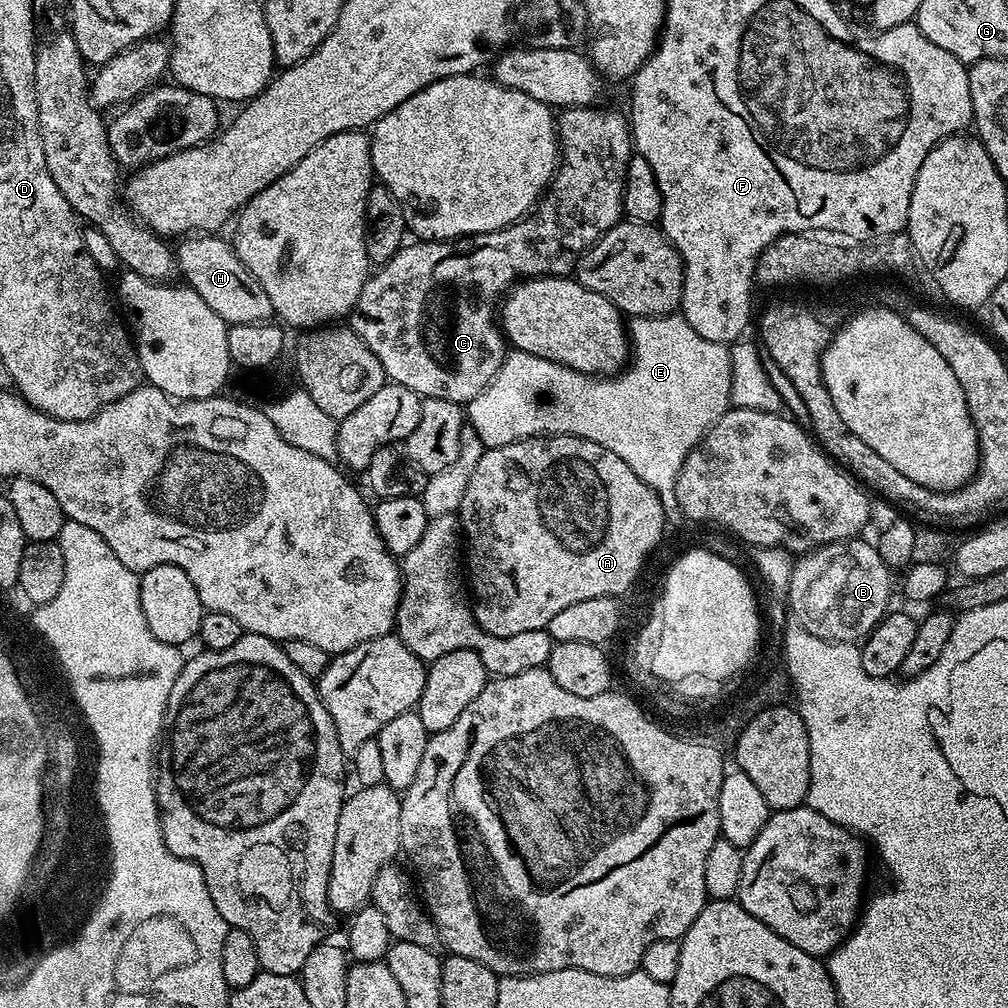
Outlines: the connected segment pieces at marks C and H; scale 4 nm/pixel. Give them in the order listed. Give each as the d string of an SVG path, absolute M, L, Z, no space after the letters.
M589 106L587 108L566 108L559 113L556 121L556 131L558 133L558 143L560 146L560 156L562 163L556 169L556 175L552 177L547 188L544 189L543 196L536 202L536 207L528 213L522 220L517 220L515 224L499 228L493 232L483 232L477 236L462 236L459 240L425 240L423 242L408 242L404 247L399 248L385 264L379 265L369 275L366 286L362 286L362 294L358 294L358 302L352 307L350 313L350 327L358 338L374 352L376 358L382 364L387 379L394 384L406 386L406 390L414 390L421 398L446 398L446 402L454 402L461 406L467 405L468 401L483 390L498 374L506 355L506 341L503 331L498 323L498 305L502 297L521 280L526 280L534 276L568 276L575 269L576 261L580 253L585 252L598 237L606 230L610 230L616 224L621 223L624 216L622 206L622 194L624 193L624 179L626 178L626 166L634 154L632 143L632 133L627 119L624 120L616 112L611 112L608 108L601 106Z
M188 234L175 245L176 261L183 283L195 290L198 298L218 314L225 324L262 324L273 319L274 313L266 290L242 266L227 239L220 234Z

